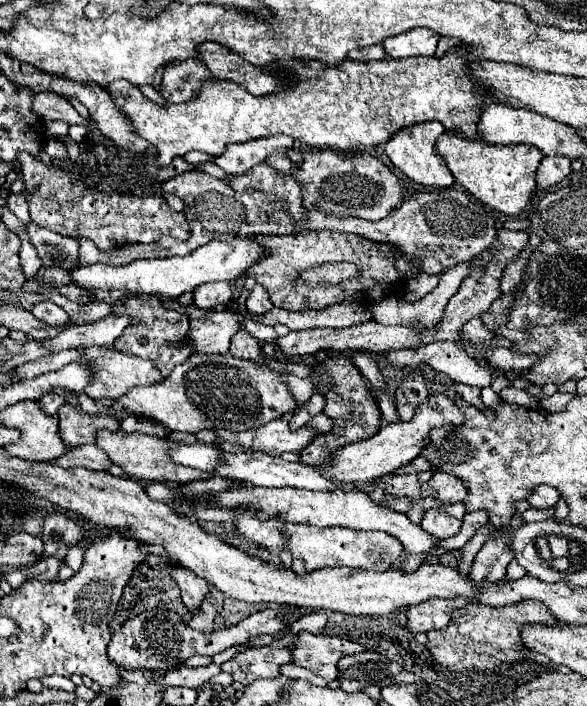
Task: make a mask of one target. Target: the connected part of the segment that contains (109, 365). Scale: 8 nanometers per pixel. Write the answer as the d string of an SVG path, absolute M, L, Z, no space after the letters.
M102 346L87 347L84 353L87 359L86 364L89 368L92 368L93 376L96 376L96 380L88 388L84 388L84 392L92 400L102 400L102 398L118 400L120 396L124 396L134 386L140 386L140 384L142 386L152 386L152 384L164 382L164 376L160 374L160 370L150 360L142 360L142 358L130 356L130 354L110 352L108 348Z

